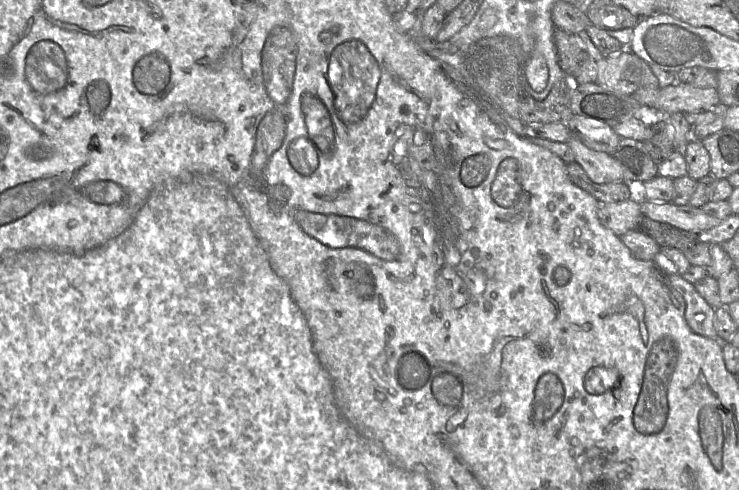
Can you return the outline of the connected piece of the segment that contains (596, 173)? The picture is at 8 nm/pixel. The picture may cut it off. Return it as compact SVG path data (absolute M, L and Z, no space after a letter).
M572 135L566 144L574 154L574 161L584 169L593 182L604 184L624 181L623 168L612 155L588 148L575 135Z

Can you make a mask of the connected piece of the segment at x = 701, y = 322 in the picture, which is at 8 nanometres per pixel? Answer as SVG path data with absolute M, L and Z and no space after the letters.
M671 274L667 275L667 278L685 300L685 319L691 330L696 334L716 339L715 308L698 293L693 283L686 281L681 275Z

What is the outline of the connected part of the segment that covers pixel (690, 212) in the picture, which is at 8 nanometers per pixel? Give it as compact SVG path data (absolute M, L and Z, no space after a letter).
M642 200L642 213L649 218L682 230L704 234L723 220L708 215L702 208L676 205L672 202Z

